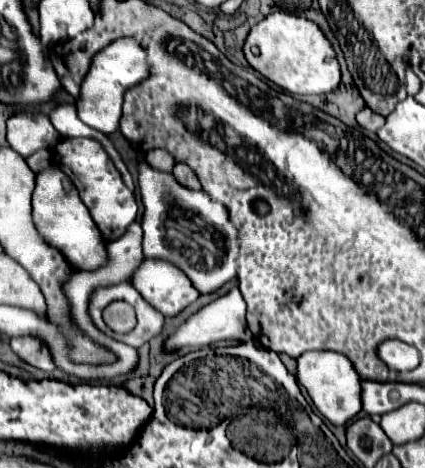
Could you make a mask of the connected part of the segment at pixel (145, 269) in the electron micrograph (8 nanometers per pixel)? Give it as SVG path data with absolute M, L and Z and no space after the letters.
M145 257L133 271L129 283L165 317L175 317L199 297L199 291L191 285L185 273L165 259Z

